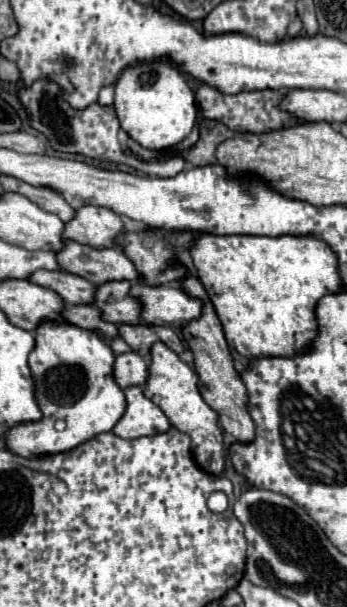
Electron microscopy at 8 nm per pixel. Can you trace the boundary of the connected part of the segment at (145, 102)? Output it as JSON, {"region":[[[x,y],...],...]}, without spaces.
{"region":[[[159,60],[127,68],[115,84],[113,106],[121,128],[147,150],[163,150],[179,144],[189,136],[197,118],[195,98],[185,78],[175,66]]]}

